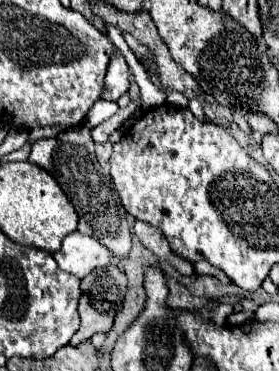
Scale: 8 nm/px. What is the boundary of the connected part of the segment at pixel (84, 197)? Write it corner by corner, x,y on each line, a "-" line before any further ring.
86,125
72,127
52,139
38,139
32,145
28,159
32,163
44,167
60,183
60,187
64,189
64,193
76,207
76,213
80,217
78,231
82,235
98,237
98,241
102,245
108,245
108,249
114,255
126,255
130,251
132,233
130,233
130,227
126,221
126,211
120,205
118,193
114,191
110,177
106,177
106,173
102,173
102,167
96,163
94,141
92,141
90,129

